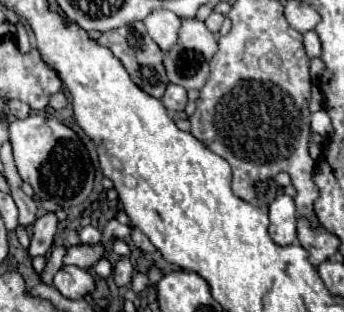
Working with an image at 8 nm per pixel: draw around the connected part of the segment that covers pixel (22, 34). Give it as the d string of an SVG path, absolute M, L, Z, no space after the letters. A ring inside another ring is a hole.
M17 22L17 48L21 52L29 52L31 50L31 40L29 40L29 34L25 30L25 26L21 22Z

